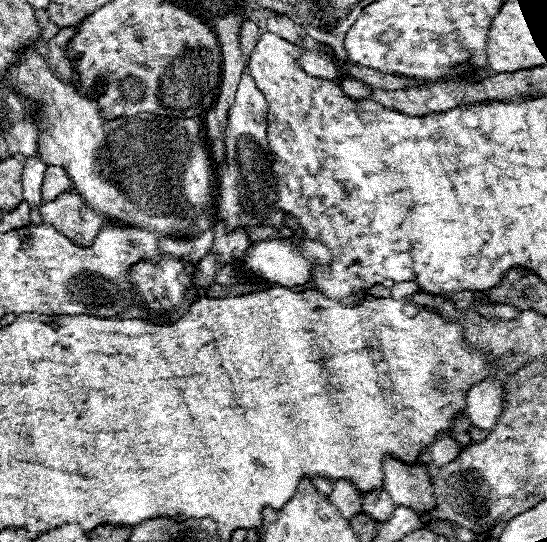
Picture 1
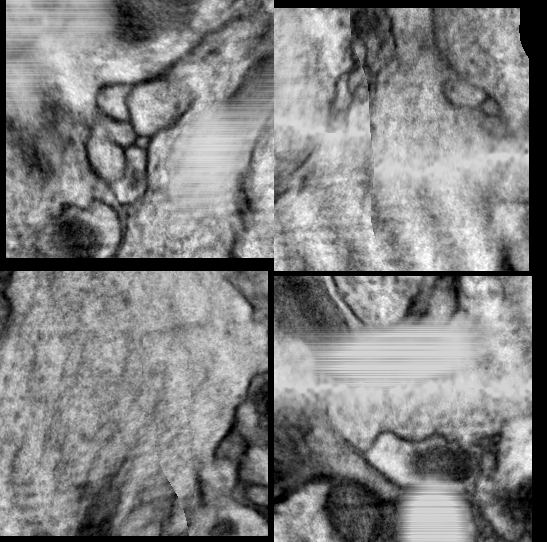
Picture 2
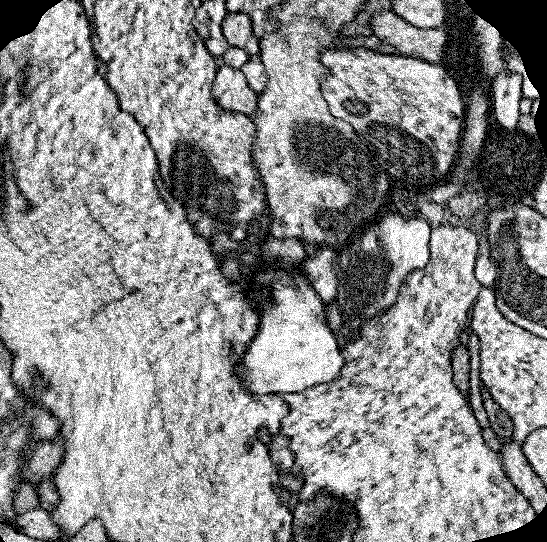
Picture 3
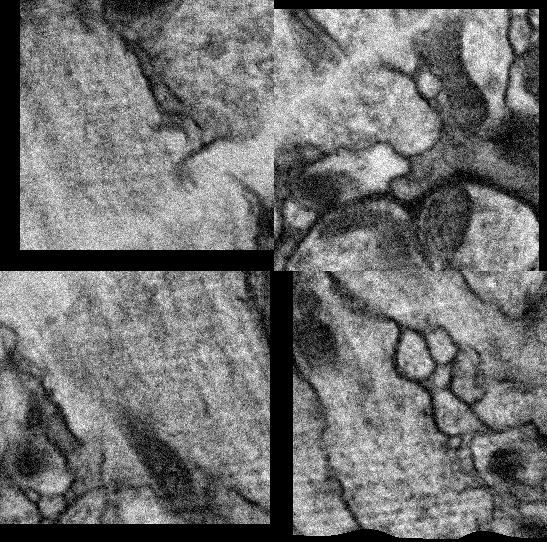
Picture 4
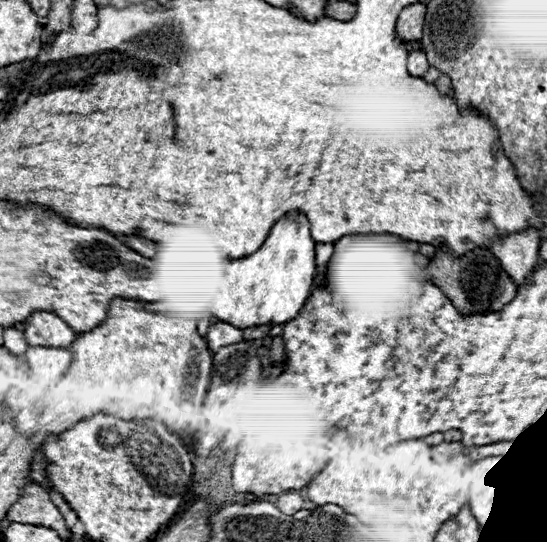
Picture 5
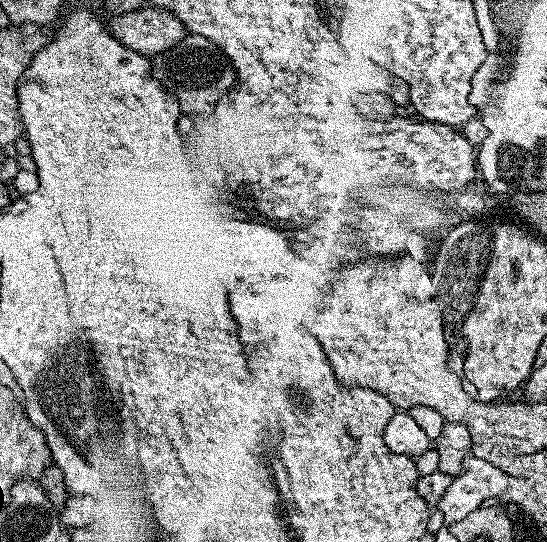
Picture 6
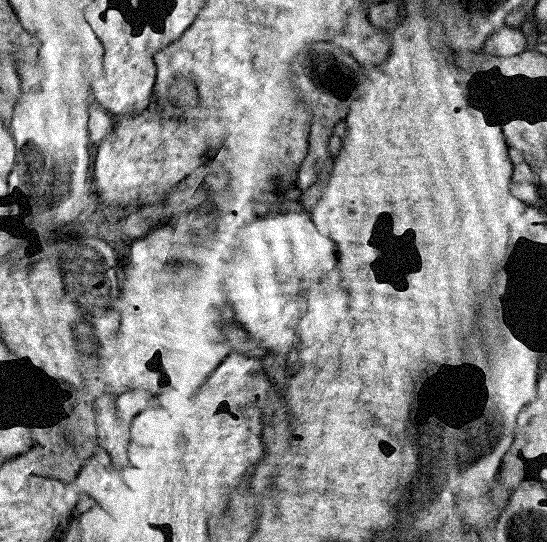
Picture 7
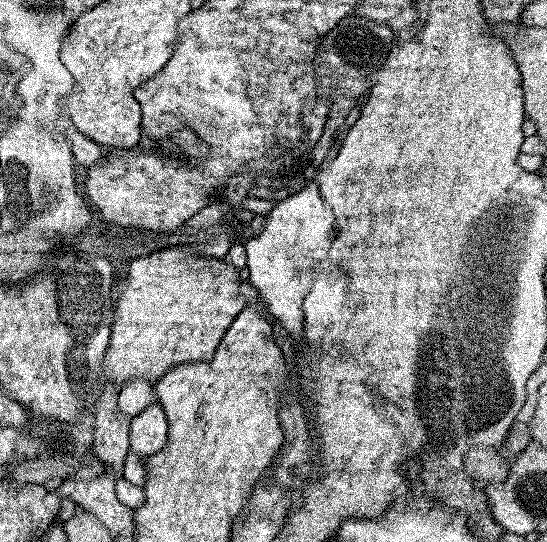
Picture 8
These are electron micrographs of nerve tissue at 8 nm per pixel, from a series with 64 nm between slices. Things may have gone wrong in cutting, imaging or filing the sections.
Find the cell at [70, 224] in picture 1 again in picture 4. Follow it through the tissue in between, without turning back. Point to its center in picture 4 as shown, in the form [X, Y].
[414, 361]

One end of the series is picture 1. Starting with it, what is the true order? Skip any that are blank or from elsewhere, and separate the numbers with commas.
1, 2, 3, 4, 5, 6, 7, 8

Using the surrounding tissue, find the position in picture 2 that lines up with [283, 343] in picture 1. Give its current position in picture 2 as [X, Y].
[332, 220]

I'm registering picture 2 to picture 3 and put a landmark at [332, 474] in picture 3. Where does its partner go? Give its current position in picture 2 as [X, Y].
[331, 31]

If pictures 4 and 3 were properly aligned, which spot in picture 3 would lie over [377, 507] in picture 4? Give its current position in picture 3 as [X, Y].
[106, 15]

